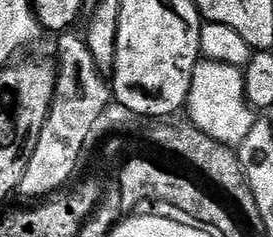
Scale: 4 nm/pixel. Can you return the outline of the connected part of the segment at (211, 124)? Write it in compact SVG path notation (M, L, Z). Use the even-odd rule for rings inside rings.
M202 59L193 72L193 81L187 101L188 123L194 124L203 134L224 144L234 146L243 142L251 134L255 119L254 109L245 101L245 74L235 65L220 64Z

